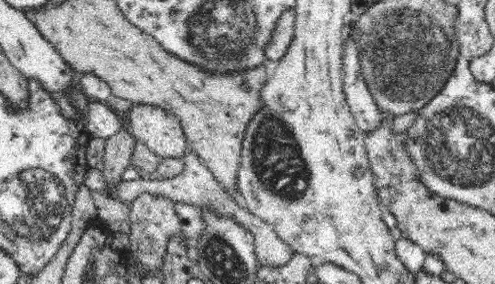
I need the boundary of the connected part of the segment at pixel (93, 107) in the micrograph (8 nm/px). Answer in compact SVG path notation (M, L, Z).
M90 101L87 109L87 131L91 137L106 138L120 129L121 114L106 103Z

